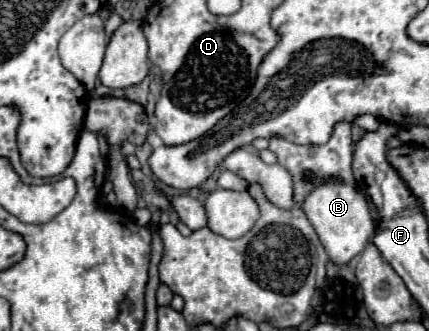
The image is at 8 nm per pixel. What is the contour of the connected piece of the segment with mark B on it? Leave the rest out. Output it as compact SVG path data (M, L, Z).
M327 179L321 187L313 189L307 199L303 201L303 211L311 221L313 229L319 235L329 259L335 265L347 265L353 257L357 257L365 245L369 243L371 235L375 233L375 225L365 201L363 191L357 185L337 183L337 179Z

